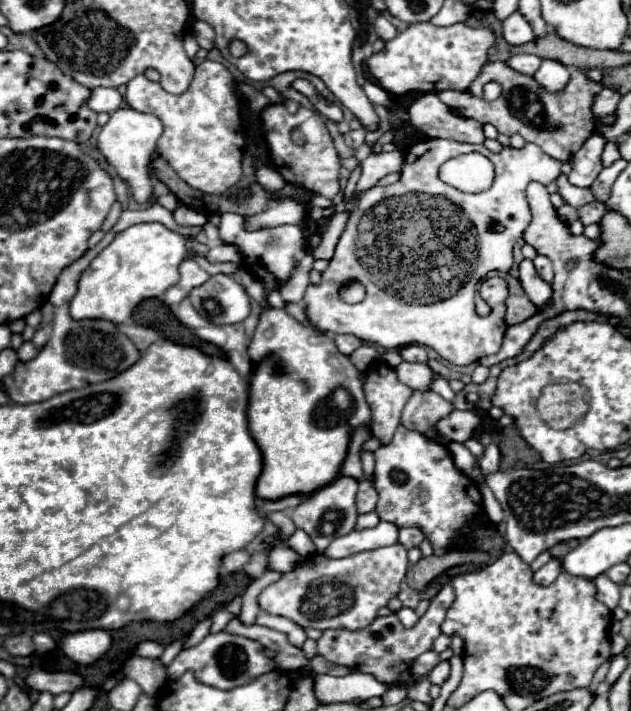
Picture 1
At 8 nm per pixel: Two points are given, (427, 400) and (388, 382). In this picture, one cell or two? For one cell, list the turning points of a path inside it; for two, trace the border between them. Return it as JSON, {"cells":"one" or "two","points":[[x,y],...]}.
{"cells":"two","points":[[400,425],[400,419],[403,413],[403,408],[405,407],[405,404],[407,404],[408,399],[411,397],[411,394],[413,394],[414,390]]}

